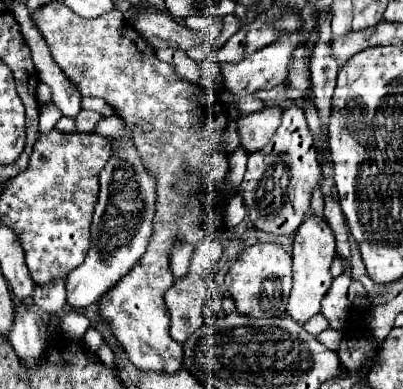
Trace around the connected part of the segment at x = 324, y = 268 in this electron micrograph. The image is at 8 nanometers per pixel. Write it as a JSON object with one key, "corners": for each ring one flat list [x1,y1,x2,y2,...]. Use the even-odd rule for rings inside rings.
{"corners":[[317,215,305,219,305,223,293,235,293,289,287,301,287,313,297,323,307,323,313,315,321,313,321,299,331,289,331,263,335,257,335,237,331,227]]}

